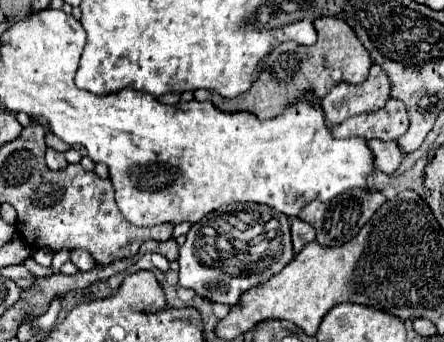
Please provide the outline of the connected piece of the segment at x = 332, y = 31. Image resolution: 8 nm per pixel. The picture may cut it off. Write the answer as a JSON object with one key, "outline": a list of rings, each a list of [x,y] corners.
{"outline":[[[316,18],[314,28],[318,32],[318,42],[310,48],[294,42],[278,44],[268,54],[266,68],[260,72],[258,80],[242,96],[236,96],[234,100],[222,100],[222,96],[214,96],[214,92],[198,90],[194,92],[194,100],[196,98],[210,100],[222,112],[246,110],[258,116],[260,120],[266,120],[282,114],[290,104],[294,104],[306,92],[312,92],[318,100],[322,100],[340,82],[348,82],[348,84],[364,82],[372,62],[366,48],[362,48],[362,42],[354,36],[354,30],[340,18]]]}

